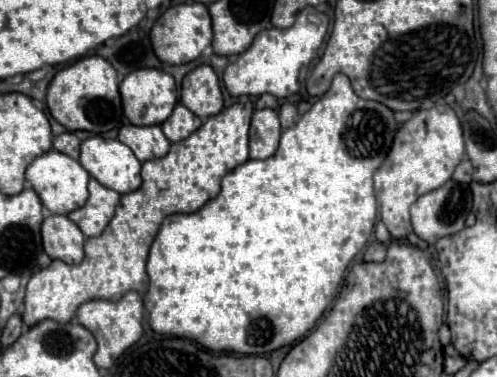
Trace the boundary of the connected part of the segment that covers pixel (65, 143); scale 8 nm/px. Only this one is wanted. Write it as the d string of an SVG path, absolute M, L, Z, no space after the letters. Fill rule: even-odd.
M64 132L64 134L56 136L54 138L54 148L58 152L64 152L64 154L72 156L72 158L80 156L80 140L72 132Z

